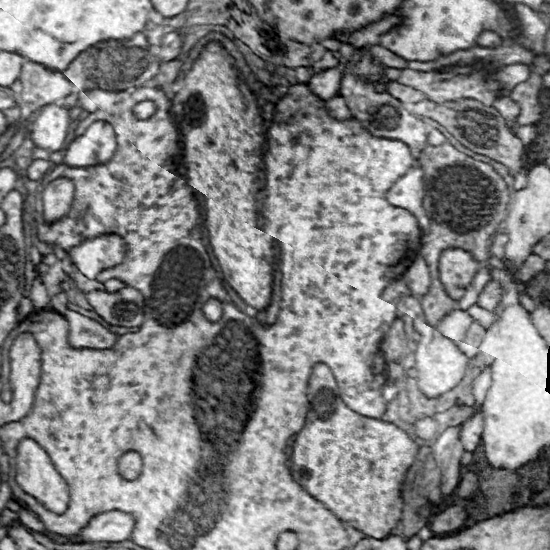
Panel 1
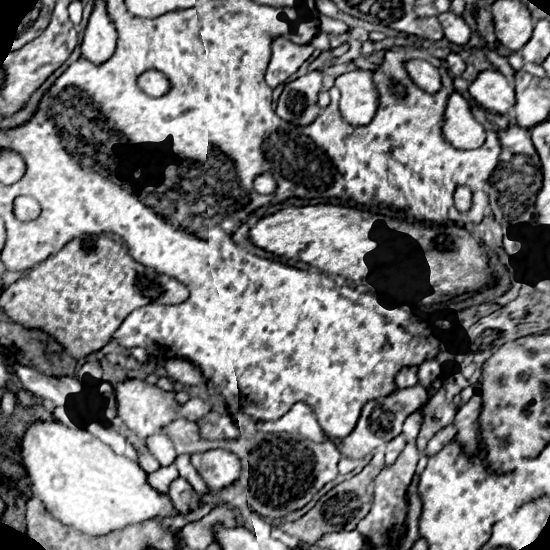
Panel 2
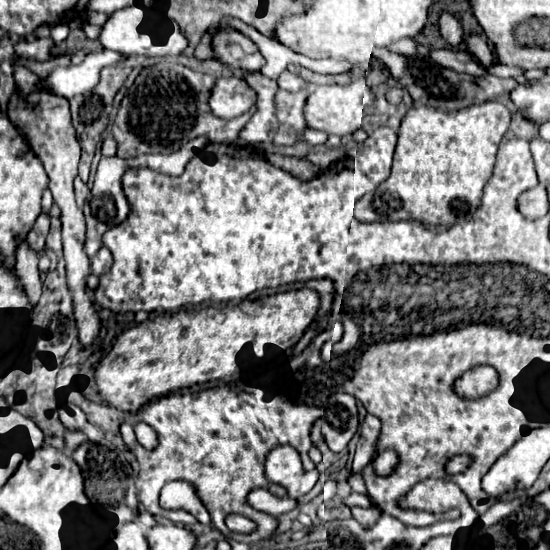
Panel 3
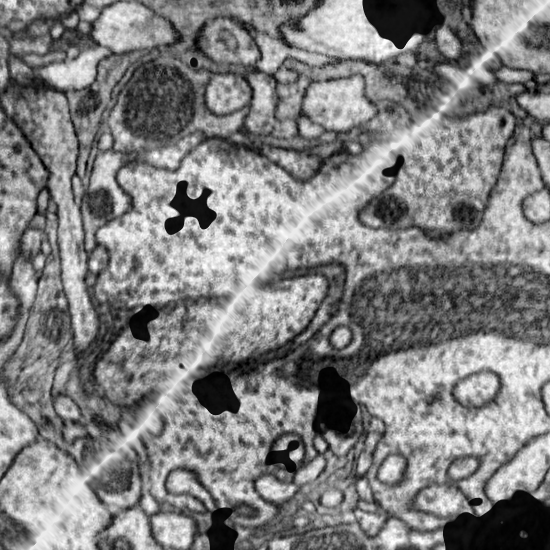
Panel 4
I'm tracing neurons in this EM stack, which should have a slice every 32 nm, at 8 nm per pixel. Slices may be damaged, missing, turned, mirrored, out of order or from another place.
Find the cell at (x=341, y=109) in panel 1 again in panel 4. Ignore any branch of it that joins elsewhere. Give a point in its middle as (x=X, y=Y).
(x=99, y=260)

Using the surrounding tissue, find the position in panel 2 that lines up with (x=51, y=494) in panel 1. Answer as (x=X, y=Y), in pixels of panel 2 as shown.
(x=148, y=0)

